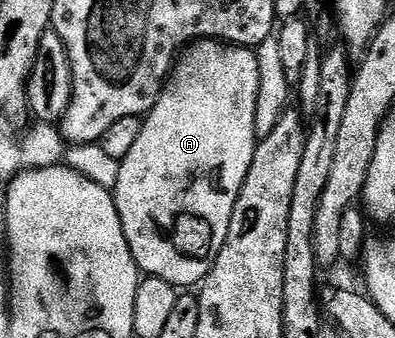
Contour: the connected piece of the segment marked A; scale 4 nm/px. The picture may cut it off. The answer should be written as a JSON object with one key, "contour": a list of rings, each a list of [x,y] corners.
{"contour":[[[217,39],[193,42],[177,58],[170,76],[166,79],[166,84],[162,86],[162,94],[159,95],[157,103],[146,114],[142,122],[140,136],[136,138],[132,151],[128,151],[126,158],[117,166],[118,182],[112,185],[112,192],[120,215],[120,223],[124,227],[124,235],[128,239],[128,247],[134,256],[134,262],[138,264],[138,268],[143,274],[164,279],[175,287],[197,286],[216,263],[216,255],[220,255],[220,251],[224,247],[224,239],[228,235],[228,223],[232,223],[232,211],[236,207],[240,187],[244,187],[244,179],[248,175],[252,152],[252,140],[250,141],[250,137],[252,138],[252,93],[251,90],[250,93],[246,90],[246,53],[248,53],[248,49],[245,45],[231,45]]]}

